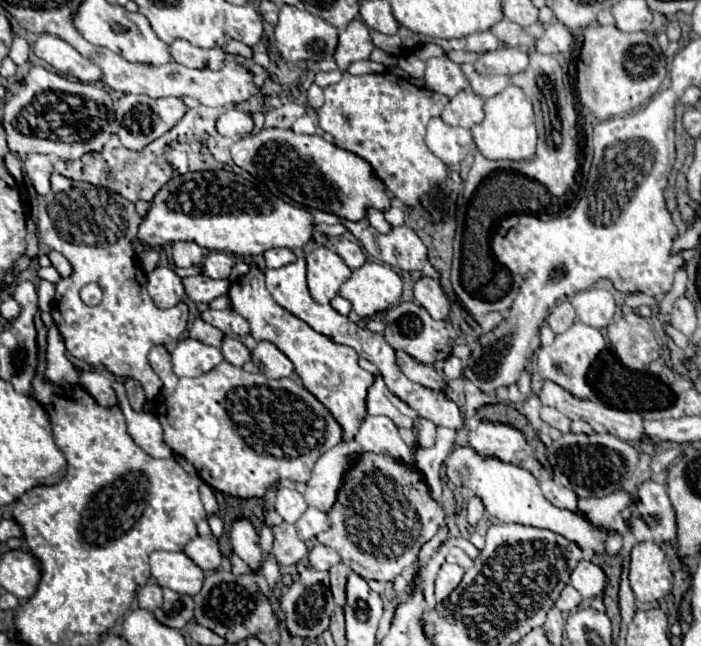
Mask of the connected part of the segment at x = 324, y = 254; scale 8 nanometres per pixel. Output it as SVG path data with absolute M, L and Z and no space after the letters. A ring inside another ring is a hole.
M318 246L306 254L308 262L308 288L318 304L330 304L340 286L352 274L344 260L330 248Z

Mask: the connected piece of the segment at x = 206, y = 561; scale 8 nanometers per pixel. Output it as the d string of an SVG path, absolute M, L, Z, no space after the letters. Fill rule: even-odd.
M196 536L184 546L184 554L202 570L216 570L220 566L222 554L218 550L218 540L212 536Z

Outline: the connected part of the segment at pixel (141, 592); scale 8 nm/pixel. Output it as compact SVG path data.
M150 582L150 584L144 584L144 586L138 588L138 604L140 604L140 608L152 612L152 610L160 608L162 602L164 602L162 600L162 588L158 584Z

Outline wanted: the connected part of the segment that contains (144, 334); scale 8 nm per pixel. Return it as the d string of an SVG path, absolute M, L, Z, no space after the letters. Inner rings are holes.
M56 172L50 182L52 190L40 200L36 226L44 244L64 254L74 268L72 276L56 284L50 310L62 338L66 332L66 350L90 366L104 364L116 378L132 376L140 380L146 400L154 400L160 392L160 378L148 364L148 352L152 344L176 342L180 338L186 330L188 306L180 302L174 308L162 310L154 306L146 286L140 282L146 274L136 268L132 240L136 238L136 228L142 218L136 214L130 200L108 192L108 188L76 182ZM88 282L100 284L104 292L102 302L94 308L80 300L80 288Z

